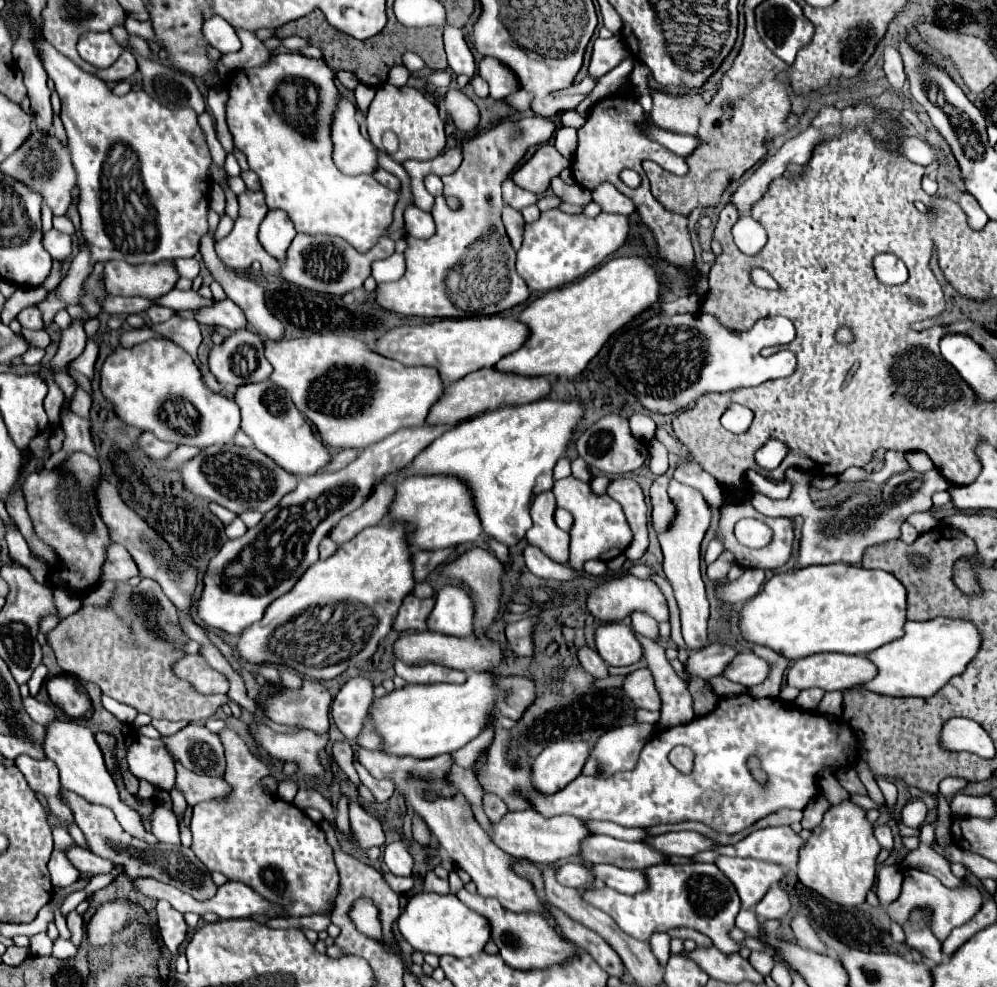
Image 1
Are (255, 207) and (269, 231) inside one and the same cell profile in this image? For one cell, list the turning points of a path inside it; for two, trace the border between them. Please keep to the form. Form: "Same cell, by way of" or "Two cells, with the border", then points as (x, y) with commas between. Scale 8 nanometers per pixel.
Two cells, with the border (269, 210), (266, 218), (260, 225), (258, 239), (262, 247), (274, 259), (283, 264)

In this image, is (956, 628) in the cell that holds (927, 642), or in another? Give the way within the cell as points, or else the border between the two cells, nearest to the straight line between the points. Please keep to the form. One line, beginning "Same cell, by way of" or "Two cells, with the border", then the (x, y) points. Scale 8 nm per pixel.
Same cell, by way of (941, 634)

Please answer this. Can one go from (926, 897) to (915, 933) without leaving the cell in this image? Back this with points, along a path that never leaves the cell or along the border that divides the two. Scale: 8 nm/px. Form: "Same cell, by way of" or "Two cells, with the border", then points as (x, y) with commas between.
Two cells, with the border (903, 928), (911, 917), (911, 912), (915, 910), (926, 911), (928, 913), (930, 929), (941, 942)

